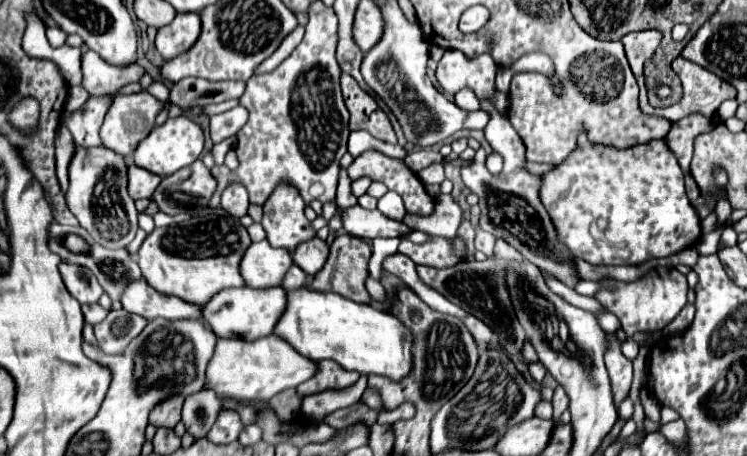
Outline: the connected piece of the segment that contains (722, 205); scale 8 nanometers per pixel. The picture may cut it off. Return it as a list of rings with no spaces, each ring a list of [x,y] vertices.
[[[721,197],[719,201],[717,201],[717,207],[715,207],[715,213],[717,213],[717,225],[721,225],[721,223],[725,223],[725,221],[729,221],[729,217],[731,217],[731,205],[729,205],[729,201],[725,199],[725,197]]]

